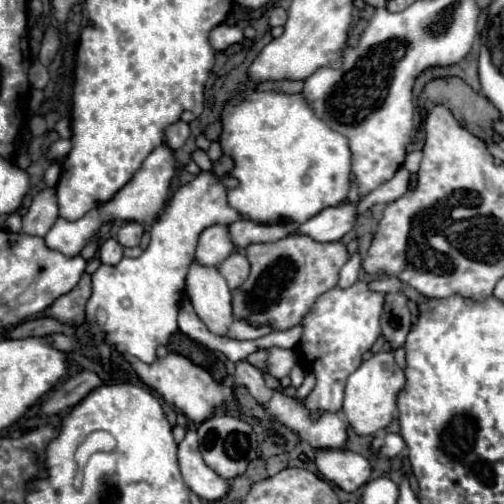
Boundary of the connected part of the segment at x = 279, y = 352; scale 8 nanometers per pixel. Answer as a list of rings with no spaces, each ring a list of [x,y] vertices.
[[[269,348],[269,358],[267,358],[267,368],[269,374],[273,374],[275,378],[283,378],[291,372],[291,368],[295,366],[295,356],[293,350],[285,350],[285,348]]]

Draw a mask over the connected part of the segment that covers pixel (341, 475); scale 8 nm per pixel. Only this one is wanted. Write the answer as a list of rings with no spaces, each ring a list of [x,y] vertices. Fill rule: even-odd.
[[[317,450],[317,468],[325,480],[345,492],[355,492],[371,476],[371,462],[351,450]]]

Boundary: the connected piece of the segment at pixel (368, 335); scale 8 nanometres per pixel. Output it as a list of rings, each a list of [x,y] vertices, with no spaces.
[[[359,280],[353,286],[341,290],[333,288],[325,292],[313,310],[303,318],[303,336],[297,350],[303,356],[303,366],[313,370],[317,386],[305,398],[305,406],[317,416],[319,410],[339,412],[343,406],[345,380],[353,370],[361,366],[361,358],[371,350],[381,336],[381,310],[385,306],[385,292],[369,290],[367,282]]]

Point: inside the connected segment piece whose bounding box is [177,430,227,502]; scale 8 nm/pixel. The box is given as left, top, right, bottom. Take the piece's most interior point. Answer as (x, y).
(198, 476)

